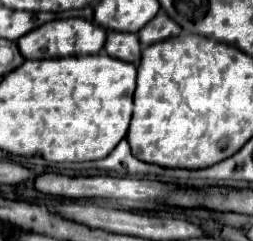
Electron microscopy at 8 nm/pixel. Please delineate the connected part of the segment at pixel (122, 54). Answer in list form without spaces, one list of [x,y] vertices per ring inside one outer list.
[[[111,31],[105,41],[105,51],[121,61],[137,65],[141,61],[141,45],[137,35],[123,35],[119,31]]]

